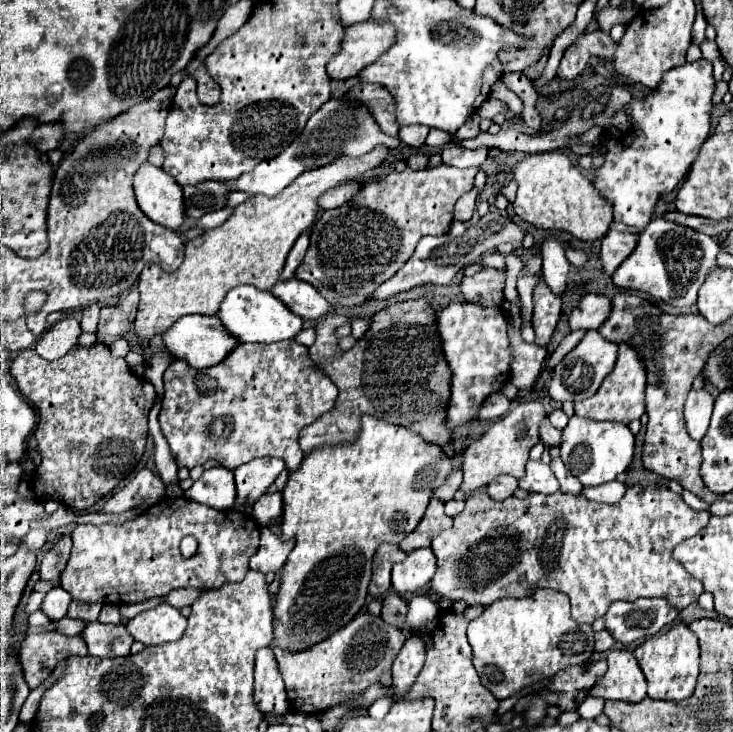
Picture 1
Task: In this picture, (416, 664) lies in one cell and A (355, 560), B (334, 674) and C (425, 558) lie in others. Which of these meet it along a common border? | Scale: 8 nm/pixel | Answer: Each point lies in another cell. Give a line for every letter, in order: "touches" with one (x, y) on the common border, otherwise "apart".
A: apart
B: touches (394, 660)
C: apart

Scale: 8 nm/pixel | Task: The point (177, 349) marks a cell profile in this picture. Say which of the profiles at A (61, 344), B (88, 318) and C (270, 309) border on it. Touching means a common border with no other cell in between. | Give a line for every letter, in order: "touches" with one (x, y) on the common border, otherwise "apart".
A: apart
B: apart
C: touches (227, 329)

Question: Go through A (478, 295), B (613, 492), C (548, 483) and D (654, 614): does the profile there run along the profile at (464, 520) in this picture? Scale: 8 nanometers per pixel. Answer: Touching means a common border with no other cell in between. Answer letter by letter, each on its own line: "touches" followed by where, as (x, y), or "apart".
A: apart
B: touches (603, 502)
C: touches (543, 493)
D: touches (644, 597)

